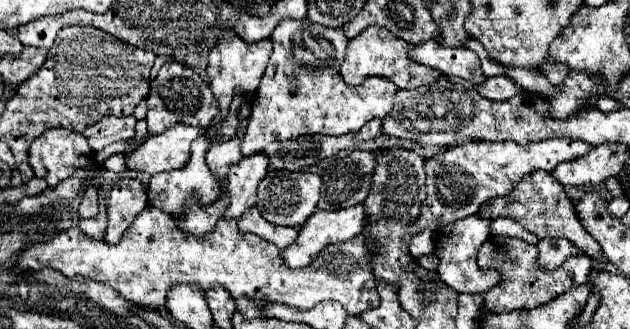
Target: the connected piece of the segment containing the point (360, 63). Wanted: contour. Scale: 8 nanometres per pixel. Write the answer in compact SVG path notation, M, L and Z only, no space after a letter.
M367 27L361 35L357 35L355 39L349 41L349 47L347 47L347 55L341 63L341 77L347 85L351 87L357 87L361 85L367 77L385 77L389 79L391 83L395 83L399 89L417 89L421 85L431 85L435 83L441 73L427 67L427 65L421 65L421 63L415 63L407 51L411 49L411 45L395 35L391 35L387 29L381 29L381 27Z

